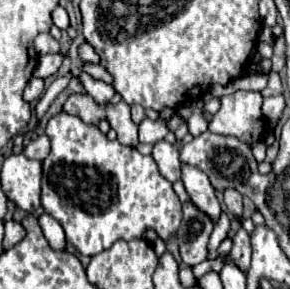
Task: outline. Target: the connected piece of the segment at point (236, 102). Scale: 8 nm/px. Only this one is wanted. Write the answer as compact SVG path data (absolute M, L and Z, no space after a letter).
M237 91L221 97L221 109L209 123L211 133L231 135L247 145L255 145L265 135L265 117L261 113L261 93Z

